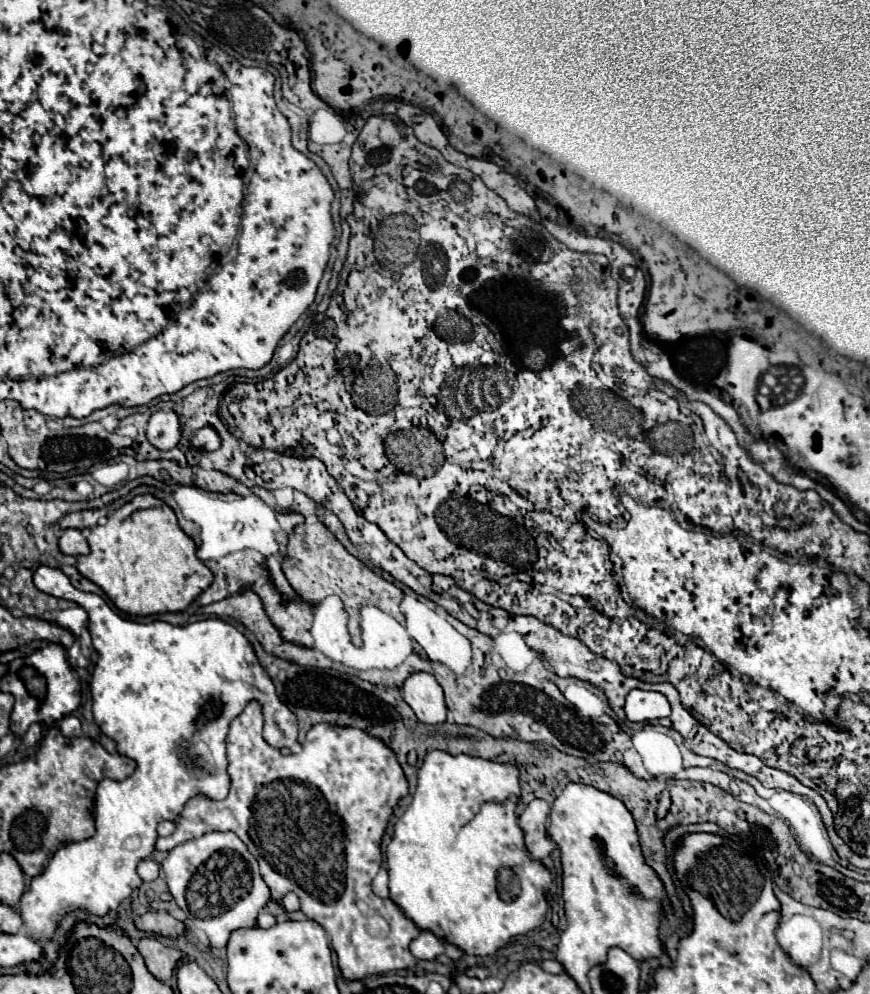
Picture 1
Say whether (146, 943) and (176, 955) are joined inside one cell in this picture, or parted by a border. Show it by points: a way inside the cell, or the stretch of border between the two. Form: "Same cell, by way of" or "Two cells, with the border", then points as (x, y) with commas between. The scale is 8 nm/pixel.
Same cell, by way of (159, 957)

